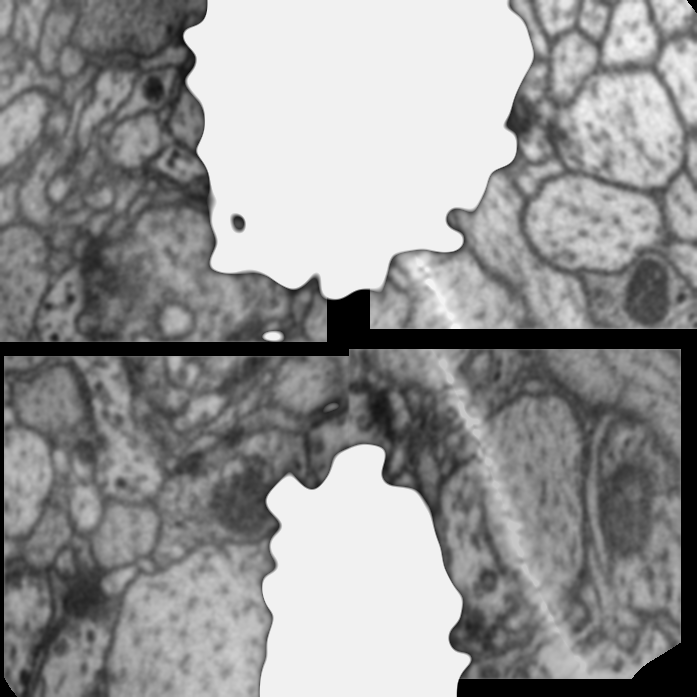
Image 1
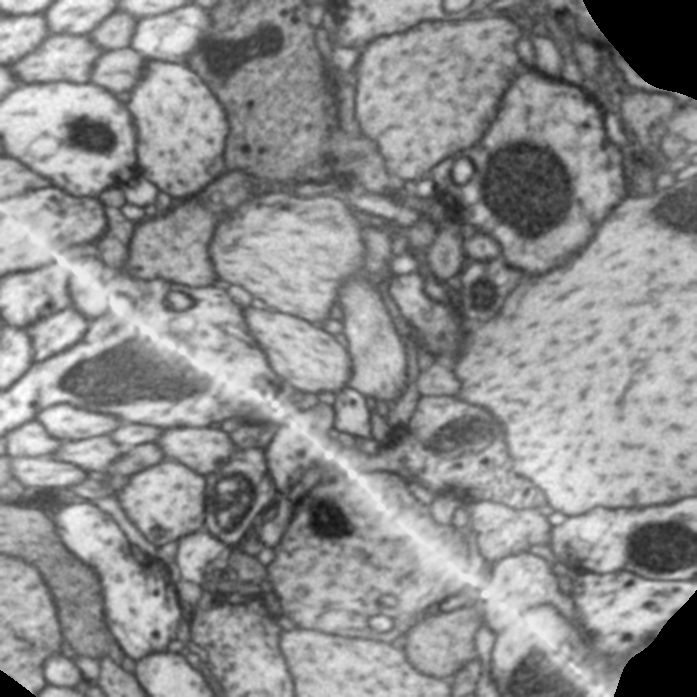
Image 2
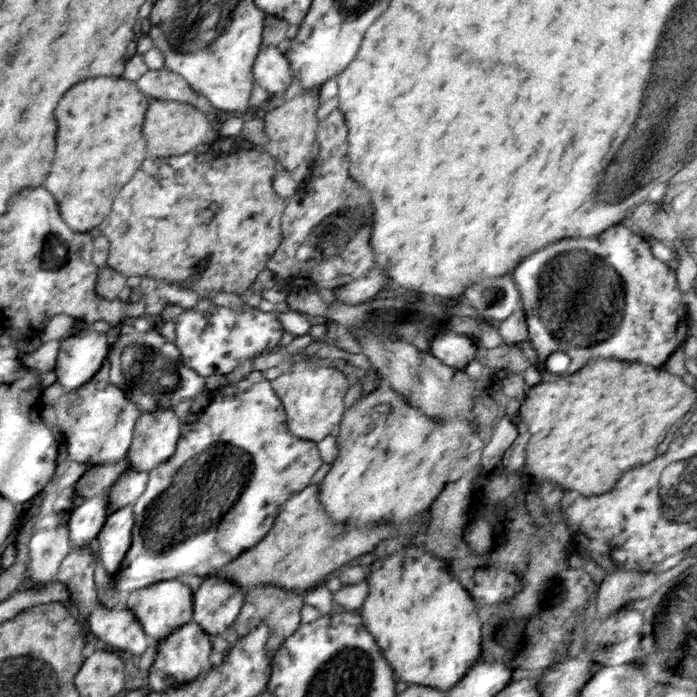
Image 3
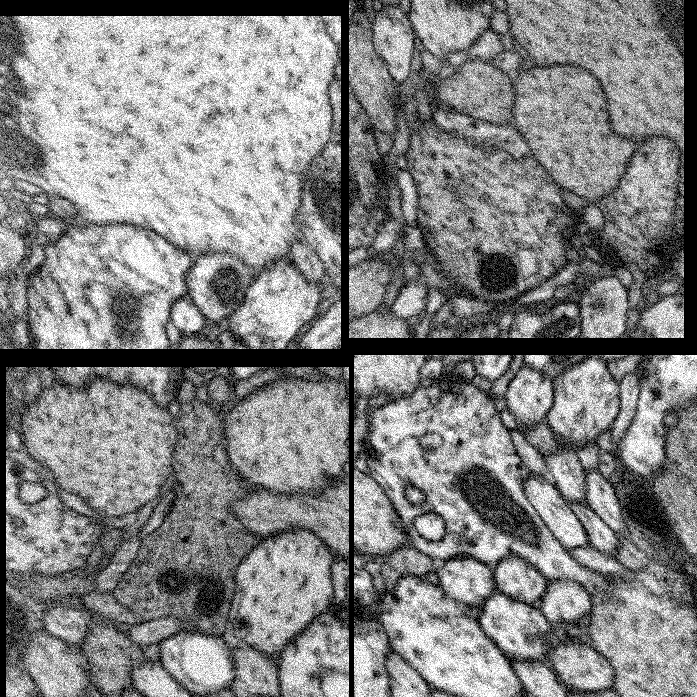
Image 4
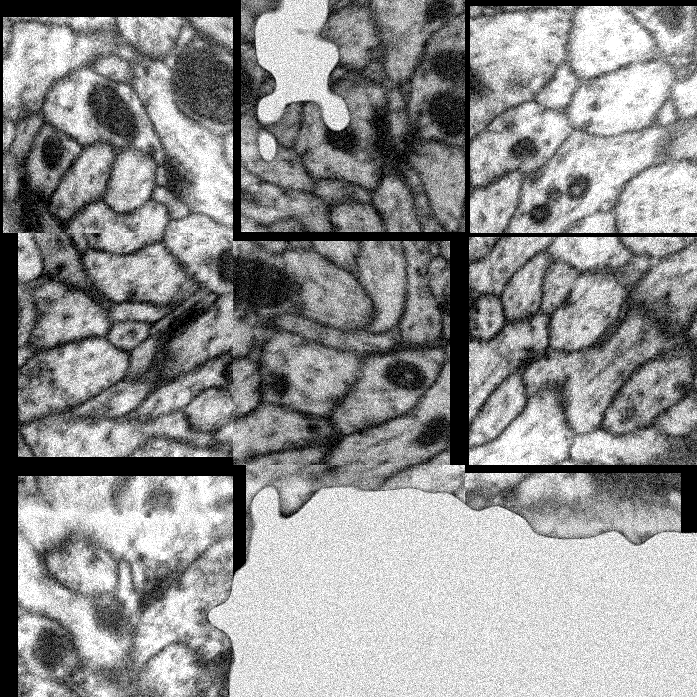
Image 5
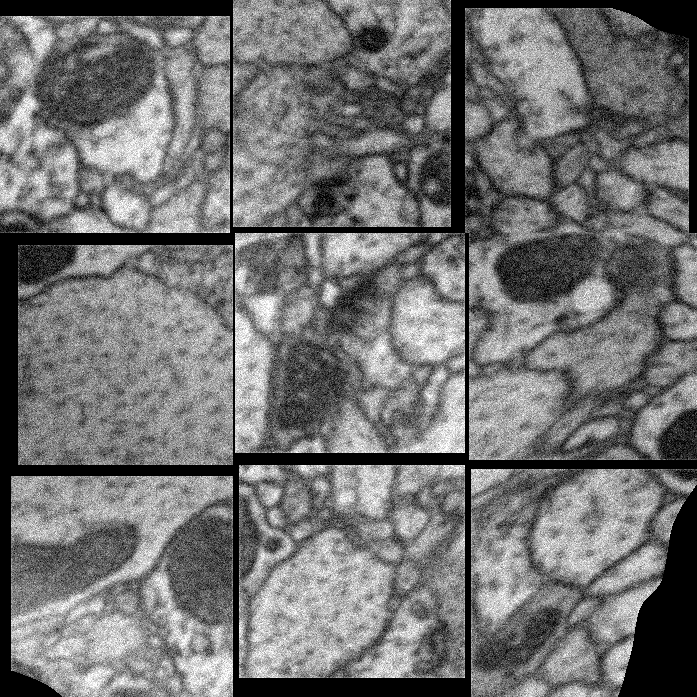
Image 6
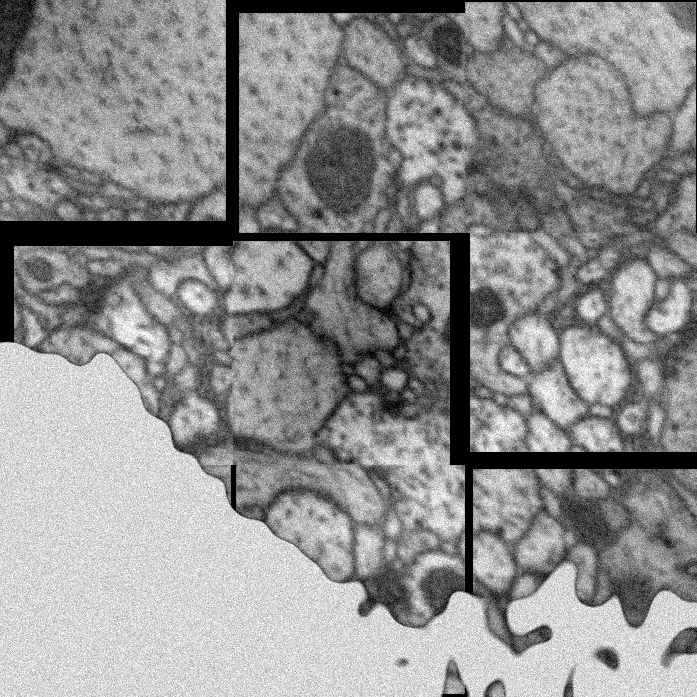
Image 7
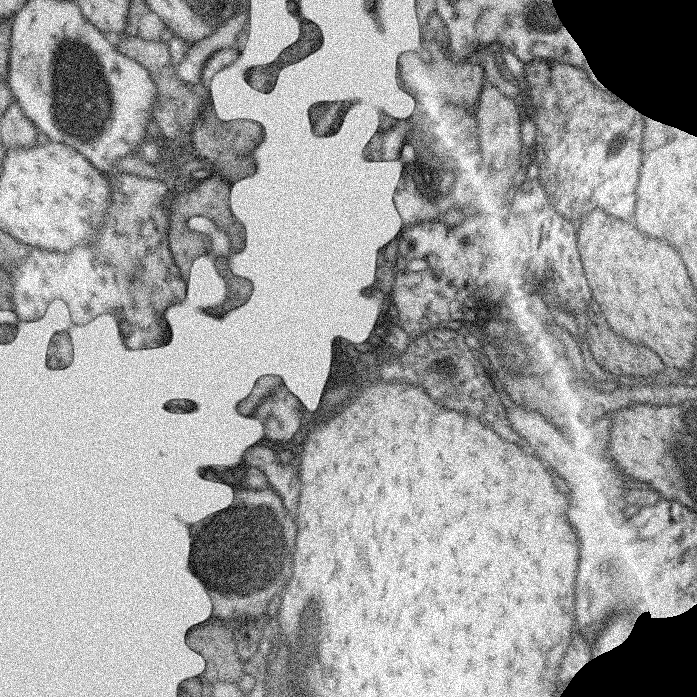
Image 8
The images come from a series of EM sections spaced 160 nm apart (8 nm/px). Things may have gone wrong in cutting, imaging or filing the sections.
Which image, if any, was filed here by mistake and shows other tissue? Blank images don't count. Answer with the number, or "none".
5

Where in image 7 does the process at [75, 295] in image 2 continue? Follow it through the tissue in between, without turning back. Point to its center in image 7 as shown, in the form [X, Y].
[489, 558]

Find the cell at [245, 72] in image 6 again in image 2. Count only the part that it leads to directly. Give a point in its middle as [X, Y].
[440, 645]

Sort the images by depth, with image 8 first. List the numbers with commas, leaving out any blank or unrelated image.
8, 6, 3, 2, 4, 1, 7

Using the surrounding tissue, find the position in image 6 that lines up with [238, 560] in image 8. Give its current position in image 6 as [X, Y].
[208, 578]

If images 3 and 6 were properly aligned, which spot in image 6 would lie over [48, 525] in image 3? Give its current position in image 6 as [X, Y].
[603, 151]

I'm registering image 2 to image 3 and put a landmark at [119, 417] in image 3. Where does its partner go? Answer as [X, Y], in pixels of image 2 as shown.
[173, 480]

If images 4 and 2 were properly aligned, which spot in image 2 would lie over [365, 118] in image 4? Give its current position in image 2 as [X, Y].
[492, 506]

